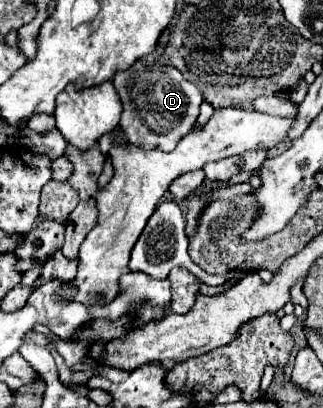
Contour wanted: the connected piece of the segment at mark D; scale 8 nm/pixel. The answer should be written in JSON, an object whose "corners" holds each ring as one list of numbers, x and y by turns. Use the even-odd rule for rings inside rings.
{"corners":[[143,57,125,71,117,71,113,85,121,97,121,129,133,145,143,149,175,149,179,137,189,133,199,115,203,93,179,73,179,69,161,65,153,57]]}

